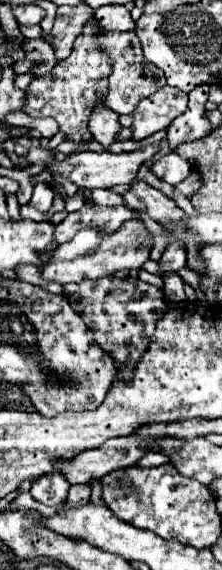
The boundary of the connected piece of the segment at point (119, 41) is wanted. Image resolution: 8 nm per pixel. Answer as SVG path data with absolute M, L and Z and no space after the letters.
M101 32L97 36L97 44L111 58L111 74L107 80L109 90L103 100L103 104L109 110L113 110L117 114L131 114L139 100L143 100L145 96L151 96L153 92L157 92L159 88L165 86L163 72L143 58L141 42L135 32Z

